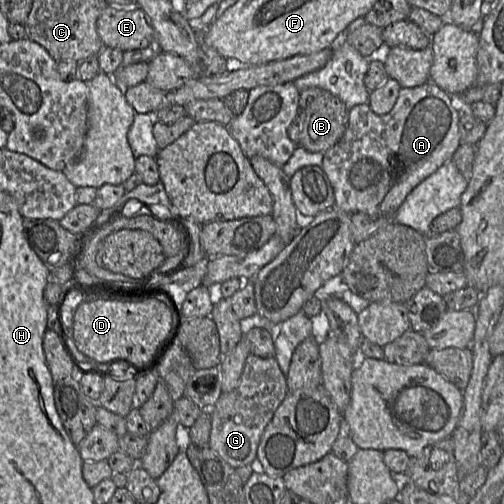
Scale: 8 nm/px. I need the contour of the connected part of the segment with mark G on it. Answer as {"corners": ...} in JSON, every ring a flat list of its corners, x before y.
{"corners":[[250,354,237,387,230,392,222,392,209,409,211,432,208,446,234,468,251,465,257,458,257,449,266,426,288,393,287,377,276,358]]}

